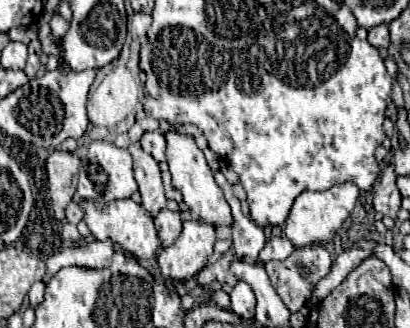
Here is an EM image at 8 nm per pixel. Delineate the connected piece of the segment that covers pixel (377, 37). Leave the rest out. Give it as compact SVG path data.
M379 24L379 26L371 28L367 40L369 40L375 48L387 48L387 46L389 46L389 30L387 30L387 24Z

